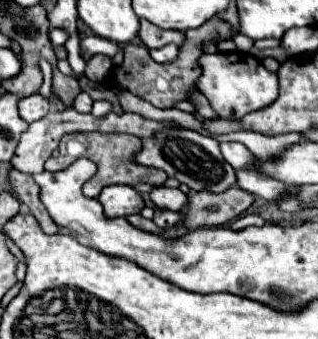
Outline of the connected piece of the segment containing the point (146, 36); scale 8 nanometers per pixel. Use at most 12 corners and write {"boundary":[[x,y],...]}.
{"boundary":[[141,19],[139,39],[147,49],[161,49],[169,43],[181,47],[185,33],[157,29]]}

